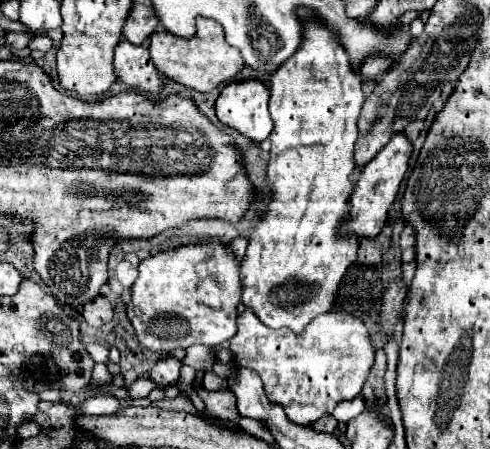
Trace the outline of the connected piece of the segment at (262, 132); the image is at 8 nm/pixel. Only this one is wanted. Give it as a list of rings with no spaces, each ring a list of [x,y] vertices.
[[[258,78],[230,82],[216,100],[216,116],[222,124],[236,128],[254,142],[262,142],[272,132],[268,100],[268,86]]]

